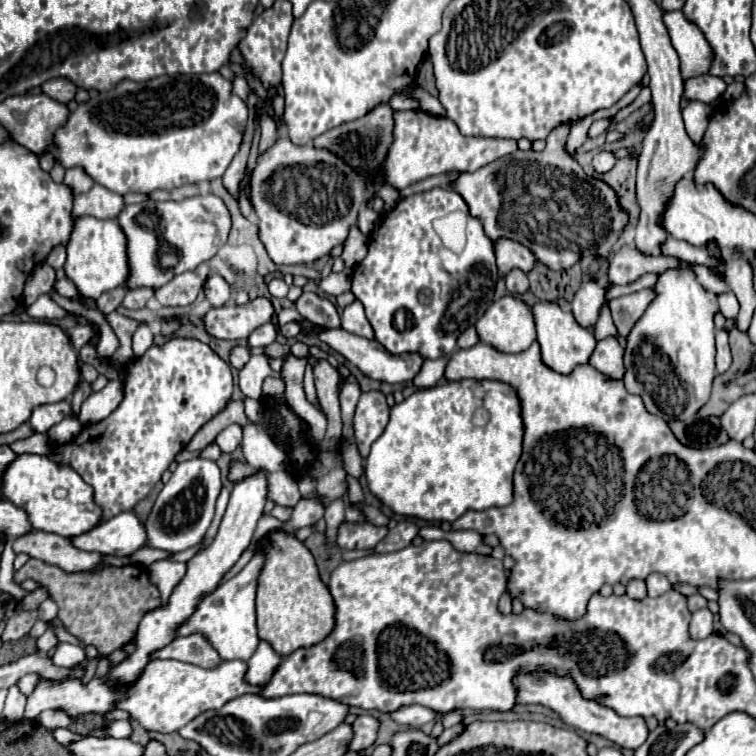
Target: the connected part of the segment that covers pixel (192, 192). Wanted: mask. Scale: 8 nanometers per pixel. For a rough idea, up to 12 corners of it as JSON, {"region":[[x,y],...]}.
{"region":[[183,185],[173,189],[175,201],[195,197],[199,193],[197,185]]}

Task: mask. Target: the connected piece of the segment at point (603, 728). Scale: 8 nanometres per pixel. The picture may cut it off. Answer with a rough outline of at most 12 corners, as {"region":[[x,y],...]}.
{"region":[[519,675],[517,701],[623,749],[647,739],[643,717],[583,699],[569,677]]}

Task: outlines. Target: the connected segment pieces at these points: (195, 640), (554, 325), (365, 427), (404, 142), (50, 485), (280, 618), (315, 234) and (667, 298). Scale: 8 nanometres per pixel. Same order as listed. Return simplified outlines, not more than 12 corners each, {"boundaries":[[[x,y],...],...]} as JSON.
{"boundaries":[[[205,635],[177,637],[153,659],[217,667],[219,653]],[[533,305],[541,357],[571,375],[597,339],[569,309]],[[379,391],[363,393],[353,417],[363,459],[389,423]],[[393,113],[385,183],[477,171],[517,141],[465,137],[447,117]],[[17,455],[3,495],[31,525],[85,535],[103,511],[71,467]],[[285,531],[259,541],[257,631],[281,655],[323,641],[333,599]],[[281,135],[251,205],[275,265],[347,239],[373,175]],[[671,267],[625,345],[625,387],[665,421],[715,377],[717,295]]]}

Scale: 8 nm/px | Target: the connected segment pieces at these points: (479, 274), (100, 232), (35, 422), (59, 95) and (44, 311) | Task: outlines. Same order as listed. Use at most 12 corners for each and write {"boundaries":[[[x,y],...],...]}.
{"boundaries":[[[457,191],[383,215],[351,273],[393,355],[451,355],[493,303],[493,243],[469,217],[463,253],[431,223]],[[79,217],[65,273],[81,295],[125,285],[117,219]],[[59,401],[39,405],[29,419],[37,433],[71,415],[71,403]],[[63,77],[41,85],[45,95],[69,103],[75,97],[75,85]],[[41,295],[27,315],[61,319],[67,315],[51,295]]]}

